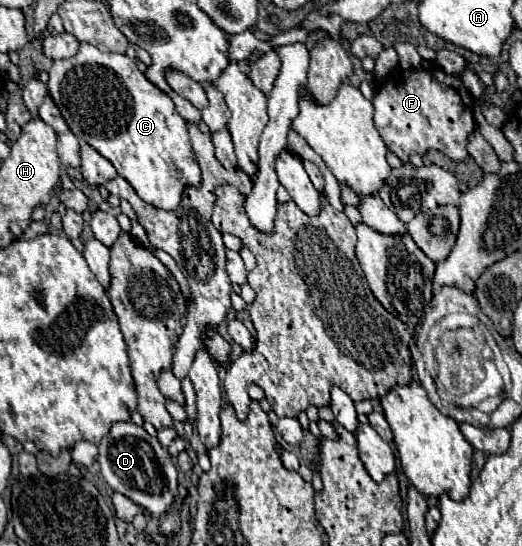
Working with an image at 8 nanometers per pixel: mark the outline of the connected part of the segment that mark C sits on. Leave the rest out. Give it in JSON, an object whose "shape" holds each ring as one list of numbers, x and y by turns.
{"shape":[[82,44,76,56,56,60,48,74,48,92,70,130,76,134,76,138,88,142,94,150,108,158,118,170,118,176,126,178,144,202,162,210,176,210,184,190,200,184,200,166,188,138,186,120,176,112,174,102,158,86,146,80,146,76,138,70,136,60,128,58,126,54,102,52,92,44]]}

